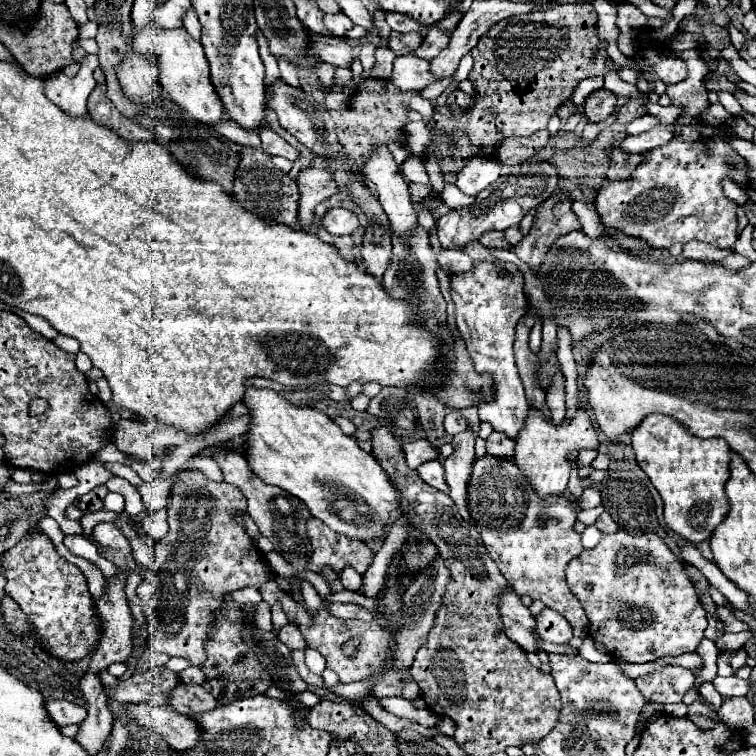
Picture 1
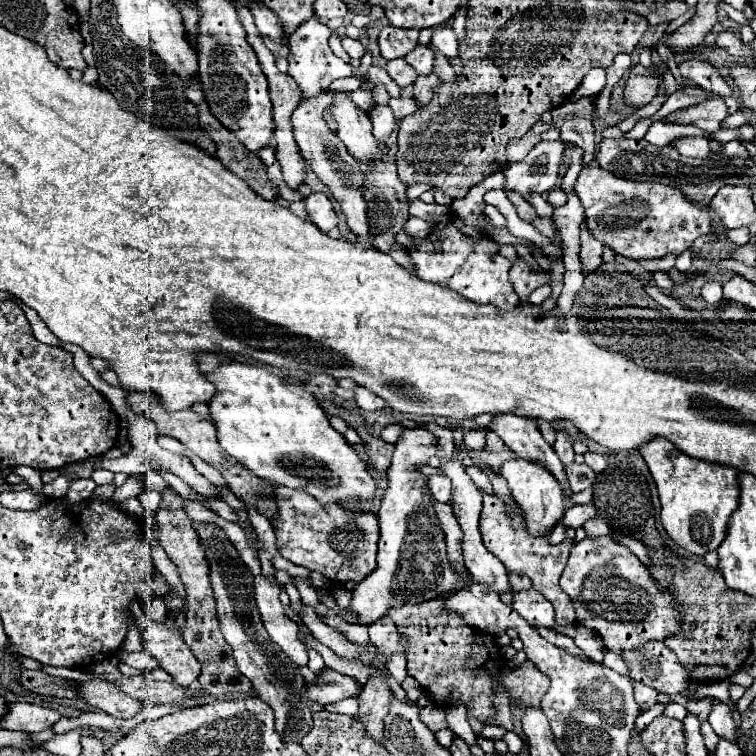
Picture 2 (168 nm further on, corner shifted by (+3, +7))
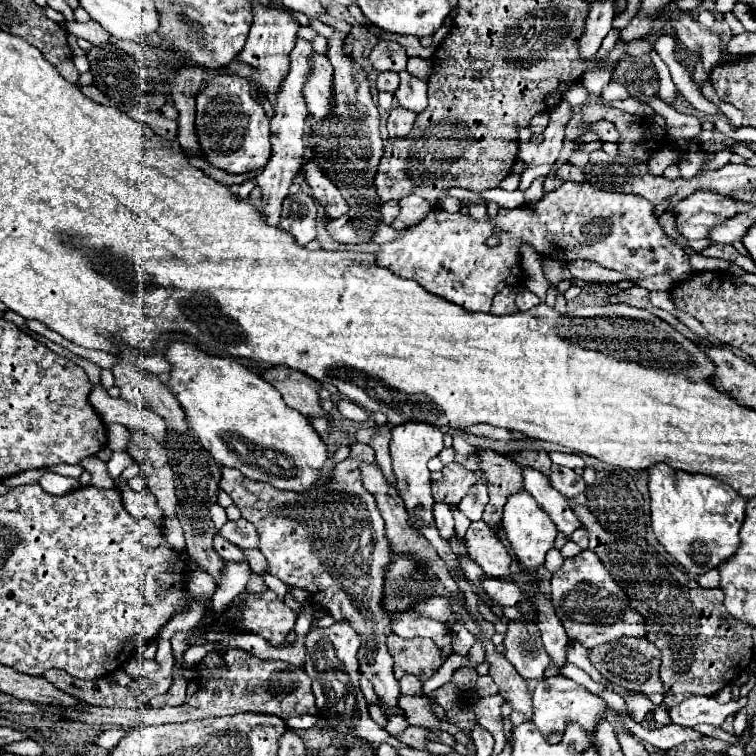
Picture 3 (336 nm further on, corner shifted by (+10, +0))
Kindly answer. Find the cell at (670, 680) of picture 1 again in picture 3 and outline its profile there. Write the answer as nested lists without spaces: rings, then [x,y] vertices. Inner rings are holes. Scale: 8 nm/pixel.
[[[618,638],[614,642],[596,646],[588,652],[590,662],[596,666],[596,670],[610,682],[634,690],[634,692],[642,692],[644,696],[648,696],[648,700],[654,706],[660,706],[664,700],[664,686],[660,682],[658,676],[658,668],[660,668],[660,652],[658,648],[648,642],[646,638]]]

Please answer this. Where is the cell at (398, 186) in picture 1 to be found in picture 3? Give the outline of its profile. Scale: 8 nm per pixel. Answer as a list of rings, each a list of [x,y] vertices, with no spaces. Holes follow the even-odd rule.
[[[314,54],[312,64],[310,64],[310,78],[306,80],[306,86],[302,90],[304,98],[306,98],[306,106],[308,112],[322,122],[324,116],[330,114],[332,104],[332,78],[334,78],[334,70],[330,66],[330,60],[324,54]]]

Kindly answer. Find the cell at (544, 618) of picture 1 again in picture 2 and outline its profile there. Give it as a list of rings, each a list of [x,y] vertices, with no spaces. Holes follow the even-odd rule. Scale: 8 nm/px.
[[[511,591],[513,593],[513,609],[529,623],[537,627],[553,627],[555,625],[555,609],[551,601],[547,601],[539,591]]]

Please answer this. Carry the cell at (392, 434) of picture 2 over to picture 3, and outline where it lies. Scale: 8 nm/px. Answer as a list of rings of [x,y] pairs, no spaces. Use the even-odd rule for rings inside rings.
[[[350,442],[348,446],[350,456],[334,466],[328,484],[314,484],[306,494],[254,482],[234,468],[222,468],[220,490],[234,500],[242,518],[256,526],[260,534],[258,548],[268,562],[268,572],[288,588],[306,590],[314,606],[322,606],[334,620],[350,622],[362,634],[362,646],[358,650],[360,672],[384,700],[384,708],[390,714],[386,732],[398,734],[408,726],[408,720],[392,714],[400,686],[392,674],[392,658],[386,648],[386,636],[392,632],[390,614],[382,610],[382,582],[384,570],[390,564],[390,546],[374,498],[360,480],[360,464],[374,462],[374,450],[358,442]],[[326,494],[340,494],[342,500],[326,500]]]

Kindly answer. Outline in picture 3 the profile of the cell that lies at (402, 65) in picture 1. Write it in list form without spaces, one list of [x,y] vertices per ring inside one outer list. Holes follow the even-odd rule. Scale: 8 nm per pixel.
[[[382,72],[382,74],[378,74],[376,86],[378,86],[380,92],[394,94],[396,88],[398,88],[398,74],[396,72]]]

